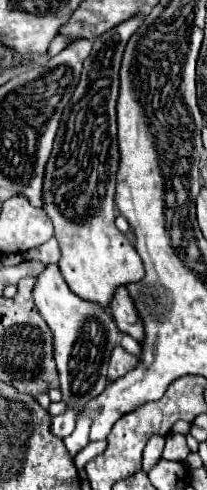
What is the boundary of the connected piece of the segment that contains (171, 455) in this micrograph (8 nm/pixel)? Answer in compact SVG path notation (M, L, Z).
M171 433L171 435L167 437L167 443L165 443L163 459L169 459L169 461L185 461L187 455L189 455L189 447L187 447L185 435Z

